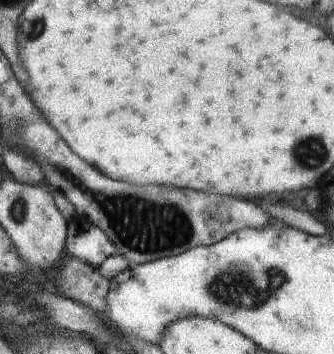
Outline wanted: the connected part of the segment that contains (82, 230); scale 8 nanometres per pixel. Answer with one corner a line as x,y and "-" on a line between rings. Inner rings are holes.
77,217
69,223
66,236
66,250
72,257
83,259
99,267
108,256
115,256
118,250
107,235
85,217

